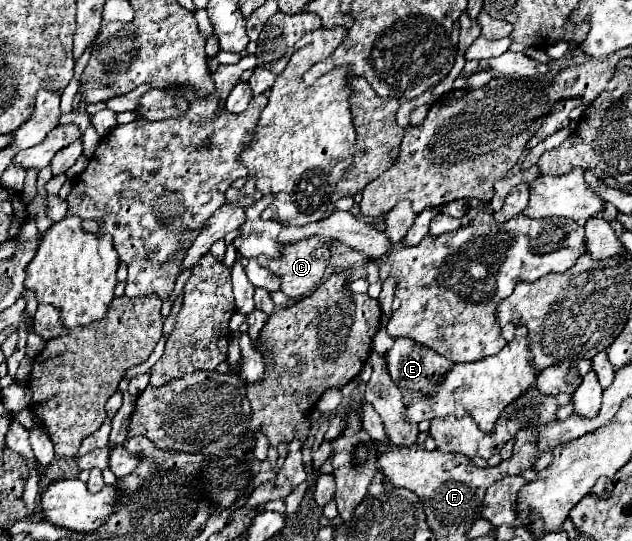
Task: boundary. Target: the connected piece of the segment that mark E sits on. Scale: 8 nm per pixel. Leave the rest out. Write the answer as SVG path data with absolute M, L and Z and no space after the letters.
M397 338L393 348L385 352L387 372L401 390L429 392L437 380L451 368L451 360L415 344L407 338Z

